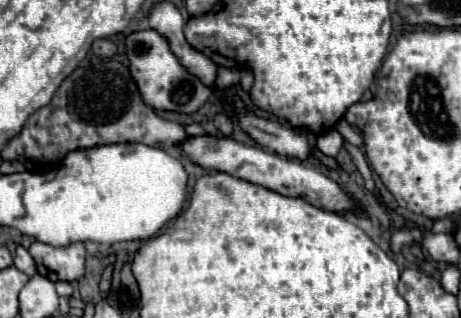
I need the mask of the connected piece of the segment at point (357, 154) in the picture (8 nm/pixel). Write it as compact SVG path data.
M344 141L344 149L346 149L346 151L348 151L348 155L352 157L352 161L354 161L354 165L358 167L360 175L364 177L364 185L366 185L366 189L368 189L368 191L374 195L374 189L376 189L376 185L374 185L372 171L370 171L370 167L368 167L368 161L366 161L366 157L364 157L362 149L358 149L358 147L350 145L348 141Z

